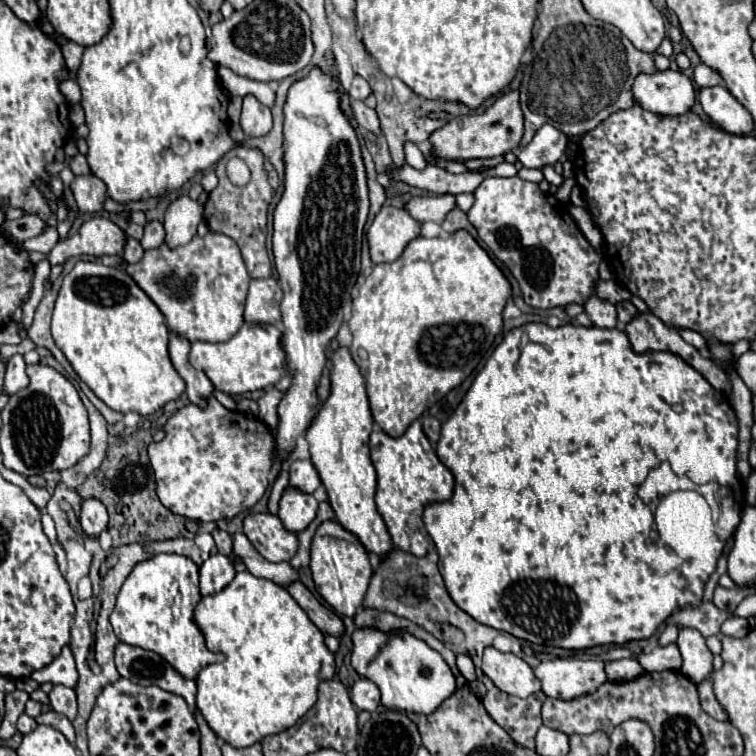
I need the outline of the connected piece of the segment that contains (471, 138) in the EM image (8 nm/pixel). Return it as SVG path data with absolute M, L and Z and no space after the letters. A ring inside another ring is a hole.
M510 90L500 98L496 98L496 102L488 106L482 114L452 118L452 122L448 122L440 130L436 130L436 134L432 134L430 144L434 154L446 160L468 160L468 158L504 156L512 148L516 148L524 132L524 116L520 110L518 96L520 96L518 90Z

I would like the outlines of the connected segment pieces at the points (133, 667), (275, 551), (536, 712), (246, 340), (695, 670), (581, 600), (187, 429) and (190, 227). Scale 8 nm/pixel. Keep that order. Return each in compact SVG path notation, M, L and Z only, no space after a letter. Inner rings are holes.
M120 642L116 646L116 668L118 674L136 682L140 686L158 686L186 700L188 708L196 710L196 682L180 678L164 658L154 652L142 650L138 646L128 646Z
M250 512L242 524L250 544L268 560L284 562L290 560L298 550L296 532L282 526L280 518L270 512Z
M484 678L484 684L488 688L488 694L484 696L484 708L488 710L490 718L500 724L514 742L534 750L534 736L542 726L540 708L546 700L546 694L536 692L528 698L516 698L498 690L488 678Z
M246 322L228 342L194 342L188 360L196 370L202 370L210 378L216 390L222 390L230 396L266 390L282 378L282 370L286 364L286 354L282 348L282 330L272 324L264 326Z
M692 628L680 630L676 644L680 646L680 652L682 652L682 658L684 658L682 674L688 676L696 684L696 682L702 682L704 678L710 676L710 672L712 672L712 652L704 646L702 634L696 632L696 630L692 630L692 632L690 630Z
M528 324L528 338L530 338L532 342L529 342L520 350L520 357L518 358L520 330L518 330L518 328L516 328L516 330L510 330L510 332L504 336L504 340L500 342L500 346L492 352L492 356L488 358L488 362L484 364L484 368L480 370L480 374L474 378L470 390L466 392L466 396L462 398L462 402L458 404L458 408L454 410L454 414L450 416L450 420L442 426L442 434L440 434L440 440L438 440L438 446L436 446L436 454L438 454L440 462L442 462L444 466L448 466L448 470L454 474L456 486L454 486L454 494L452 494L450 500L446 500L446 502L434 502L434 504L428 504L428 506L426 506L426 510L424 510L424 526L426 526L430 538L432 538L434 544L436 544L436 550L438 550L439 556L438 566L441 575L444 576L448 594L452 594L452 600L456 602L456 606L460 606L464 612L468 612L468 614L470 614L474 620L478 620L480 624L492 626L492 628L496 628L496 630L504 630L504 632L508 632L508 634L512 634L512 636L516 636L516 638L522 638L522 640L528 640L528 642L532 642L532 644L546 646L546 648L554 646L554 648L566 648L566 650L584 650L584 648L592 648L592 646L600 646L600 644L624 644L624 642L630 642L630 640L650 638L650 636L656 632L656 628L658 628L674 610L684 608L684 606L696 606L696 604L702 602L704 584L706 584L706 580L710 578L710 574L715 572L718 558L720 558L722 548L724 548L724 542L722 542L722 540L724 540L726 544L726 541L733 535L732 533L734 533L736 526L740 523L741 509L739 506L742 506L742 502L744 502L744 490L742 490L742 484L740 484L740 482L732 482L732 494L726 494L728 497L716 494L716 500L718 500L718 506L720 506L718 516L712 514L712 508L710 508L710 504L706 502L706 482L716 482L710 480L719 478L717 481L718 490L716 490L716 492L721 492L722 487L729 488L730 490L729 481L738 480L736 471L738 418L736 418L736 414L734 414L730 402L726 400L726 396L720 394L720 392L716 392L716 390L706 382L706 378L704 378L698 370L694 370L690 364L686 364L680 356L676 356L676 354L672 354L672 352L642 352L642 354L638 354L638 352L632 350L632 344L630 344L626 332L620 332L618 328L610 328L610 330L608 330L608 328L598 328L598 326L584 328L584 326L572 326L572 324L564 324L564 326L558 326L558 328L548 328L546 324ZM672 404L682 404L682 412L680 412L680 414L674 412L674 410L672 410ZM700 458L704 458L704 466L700 466L700 462L698 462ZM664 460L668 460L668 462L672 464L672 470L674 470L674 472L678 472L678 474L684 474L684 472L686 472L686 476L688 476L690 482L692 482L692 488L688 488L688 490L695 492L688 492L688 490L686 490L686 492L682 492L682 490L680 490L680 492L672 492L672 494L668 494L668 496L658 504L658 508L653 512L650 510L650 506L642 504L642 500L638 498L636 490L638 490L638 486L644 482L648 470L652 470L654 466L658 466L658 464L664 462ZM700 468L706 468L706 470L708 470L708 472L704 472L704 476L708 476L708 478L700 478ZM653 530L658 532L659 538L656 541L653 541L650 537L650 533Z
M210 398L206 408L198 408L196 404L180 408L166 422L164 430L164 440L152 442L148 446L148 456L156 474L158 498L174 514L202 522L234 518L236 514L252 508L264 496L268 488L268 472L272 468L274 436L260 420L250 418L242 412L226 410L216 398Z
M178 196L164 214L166 244L176 248L188 244L196 236L196 226L202 222L204 208L188 196Z

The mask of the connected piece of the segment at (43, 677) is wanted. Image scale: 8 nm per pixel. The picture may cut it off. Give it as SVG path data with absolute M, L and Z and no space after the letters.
M64 646L58 658L54 658L42 670L36 670L30 678L36 680L38 684L52 682L52 684L64 684L68 688L74 688L78 682L78 674L76 674L76 664L74 664L70 646Z

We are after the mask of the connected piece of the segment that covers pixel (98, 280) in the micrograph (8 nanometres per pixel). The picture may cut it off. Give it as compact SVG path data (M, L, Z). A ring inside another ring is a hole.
M76 262L76 266L64 276L56 298L52 314L52 336L88 388L106 406L120 414L154 414L166 402L176 400L186 390L186 382L178 376L168 356L168 326L164 314L120 268L110 268L100 262Z

